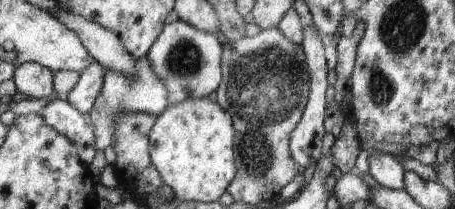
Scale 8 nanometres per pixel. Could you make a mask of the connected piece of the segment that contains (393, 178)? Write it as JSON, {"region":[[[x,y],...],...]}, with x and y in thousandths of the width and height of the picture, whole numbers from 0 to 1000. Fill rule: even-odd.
{"region":[[[840,727],[811,746],[809,775],[813,785],[809,828],[829,861],[837,895],[864,909],[888,900],[890,813],[877,780],[877,756]]]}

